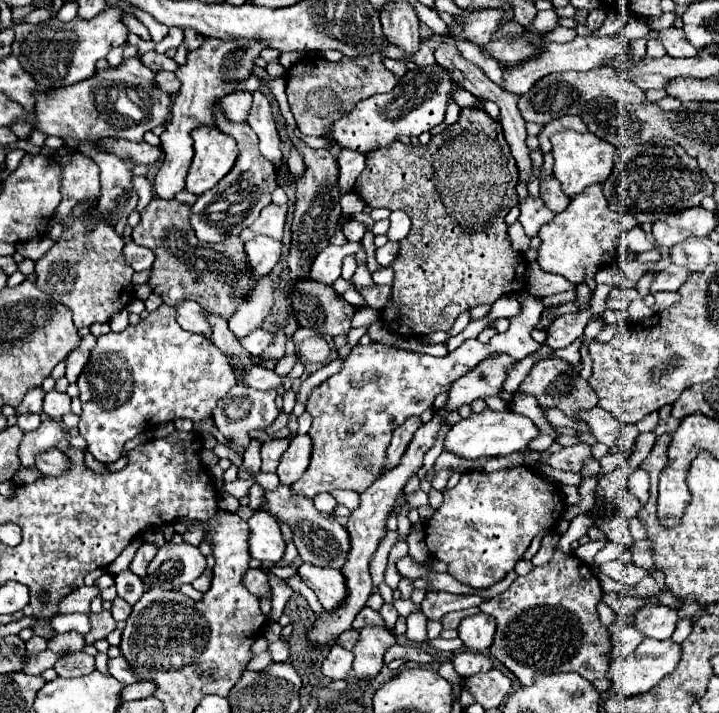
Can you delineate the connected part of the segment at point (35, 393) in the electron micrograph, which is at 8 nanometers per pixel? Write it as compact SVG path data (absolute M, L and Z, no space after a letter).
M34 388L32 392L28 392L28 394L24 396L22 404L16 408L16 416L26 414L26 412L36 412L36 414L40 414L40 412L42 412L42 398L44 398L42 388Z

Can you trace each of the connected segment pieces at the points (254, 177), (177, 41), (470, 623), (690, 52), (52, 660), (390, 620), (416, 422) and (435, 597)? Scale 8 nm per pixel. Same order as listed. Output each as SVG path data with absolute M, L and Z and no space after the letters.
M220 100L214 104L212 112L218 128L230 134L238 142L240 154L234 168L212 190L206 190L192 206L190 226L200 240L222 242L224 236L238 236L244 228L248 228L258 218L260 210L270 204L270 194L276 190L278 184L272 180L272 176L276 176L276 168L272 168L272 164L268 164L264 156L260 156L258 140L252 128L246 122L230 122L222 112Z
M172 27L169 29L168 34L166 34L166 38L156 44L154 52L164 54L164 52L168 52L170 48L178 48L178 46L182 44L182 40L184 40L184 30L180 27Z
M484 612L464 618L458 626L458 638L464 642L466 648L476 652L484 652L490 648L494 632L496 632L496 618Z
M680 28L662 30L660 42L664 44L666 54L670 54L674 58L692 58L698 54L698 50L688 42L688 38L684 36L684 30L680 30Z
M44 650L44 652L34 652L34 654L26 654L28 656L28 668L24 668L26 674L30 676L38 676L42 674L46 668L52 668L62 656L52 652L52 650Z
M384 604L384 606L380 608L380 616L382 616L386 628L394 628L394 624L396 624L396 620L398 620L398 612L396 612L394 604Z
M408 418L400 428L396 428L396 432L392 436L392 444L386 450L386 462L384 462L382 472L388 472L388 470L396 468L396 464L400 464L400 458L406 452L406 448L410 444L414 432L418 430L418 426L420 426L420 418Z
M428 592L428 602L422 602L422 610L428 616L428 620L440 620L444 614L470 608L470 606L480 606L486 598L478 594L448 594L448 592Z

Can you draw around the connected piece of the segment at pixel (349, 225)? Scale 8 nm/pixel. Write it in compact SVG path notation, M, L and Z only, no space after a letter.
M346 218L342 232L348 238L348 242L360 242L364 232L366 232L366 224L362 224L358 220L352 220L352 218Z

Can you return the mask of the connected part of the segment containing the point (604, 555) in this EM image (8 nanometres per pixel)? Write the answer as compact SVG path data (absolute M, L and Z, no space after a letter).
M606 542L606 546L596 554L596 558L594 558L594 562L600 566L600 564L604 564L604 562L612 562L612 560L618 560L620 558L620 554L622 554L622 550L626 550L628 546L622 546L622 544L614 544L614 542Z

